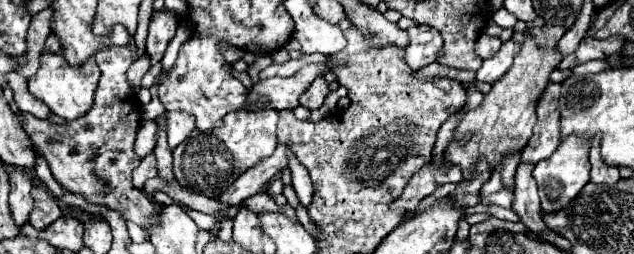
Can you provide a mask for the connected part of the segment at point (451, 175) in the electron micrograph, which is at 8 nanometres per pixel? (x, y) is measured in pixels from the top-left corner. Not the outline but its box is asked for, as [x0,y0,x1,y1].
[392,165,462,211]

